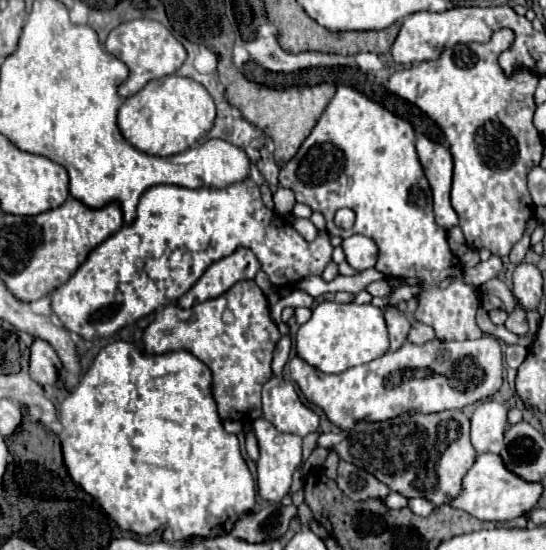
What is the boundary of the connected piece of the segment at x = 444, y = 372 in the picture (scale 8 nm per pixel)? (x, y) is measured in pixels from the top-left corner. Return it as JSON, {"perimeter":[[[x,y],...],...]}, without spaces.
{"perimeter":[[[494,336],[466,342],[440,342],[434,338],[422,346],[406,342],[400,350],[386,352],[370,364],[350,368],[342,374],[324,374],[298,356],[288,366],[292,380],[306,400],[320,406],[328,420],[344,432],[350,432],[356,422],[384,422],[402,412],[432,414],[462,410],[496,394],[502,386],[504,372],[502,350]]]}

